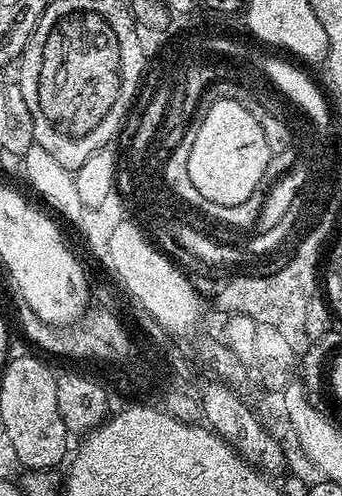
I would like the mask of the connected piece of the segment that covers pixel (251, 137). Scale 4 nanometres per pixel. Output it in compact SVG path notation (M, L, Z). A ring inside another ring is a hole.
M222 96L213 106L204 110L205 118L202 119L193 142L188 142L187 156L184 158L184 168L191 175L191 183L195 183L195 191L203 195L205 201L220 205L239 204L251 198L251 193L262 185L263 171L267 168L271 154L267 142L261 138L261 131L252 125L252 118L244 114L244 109L231 107L230 102L229 97Z

